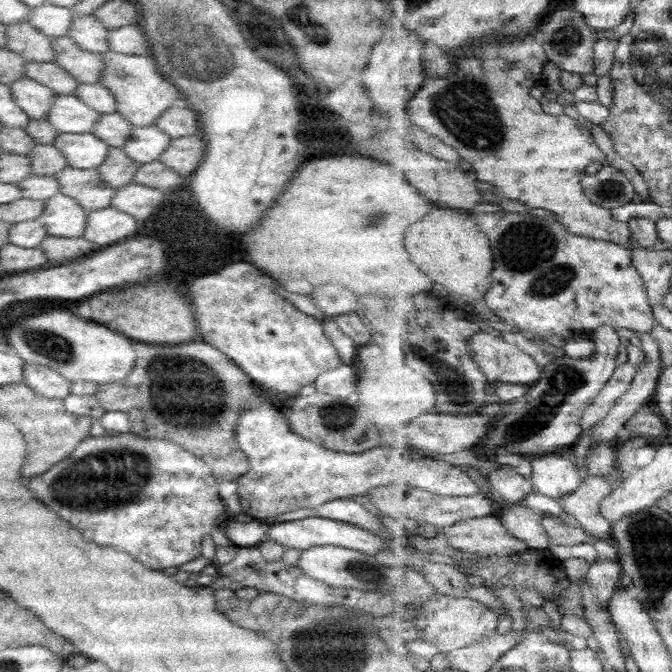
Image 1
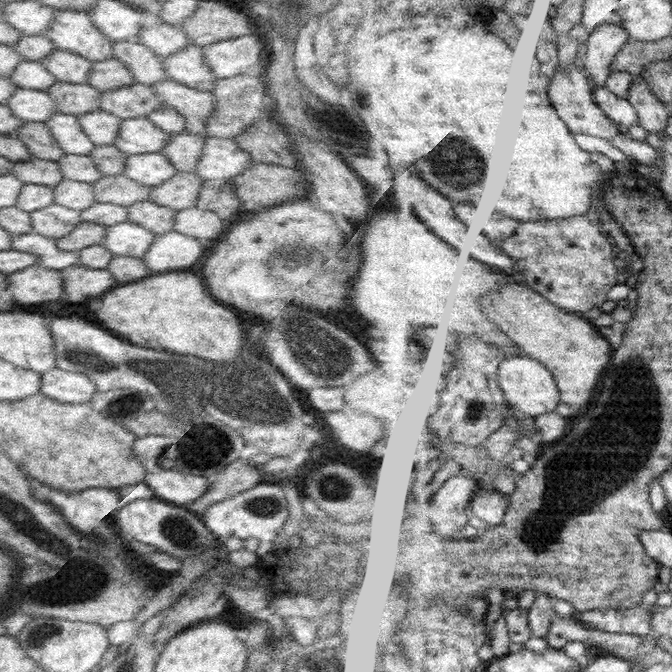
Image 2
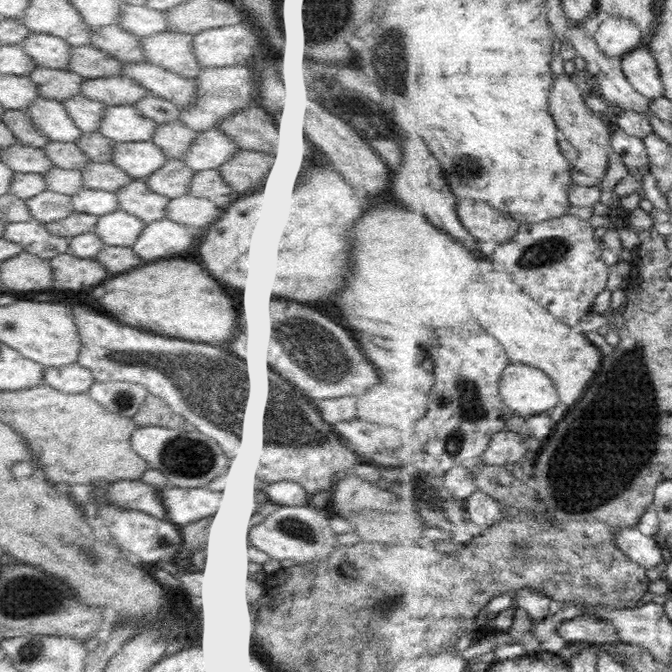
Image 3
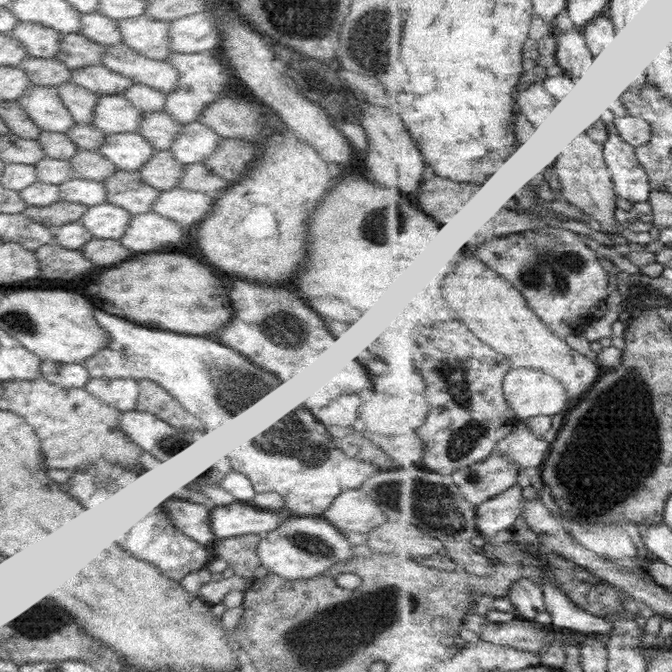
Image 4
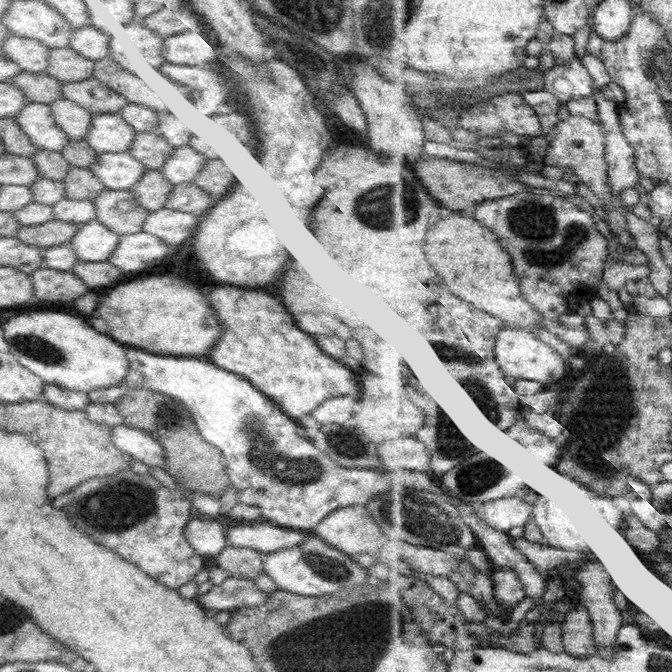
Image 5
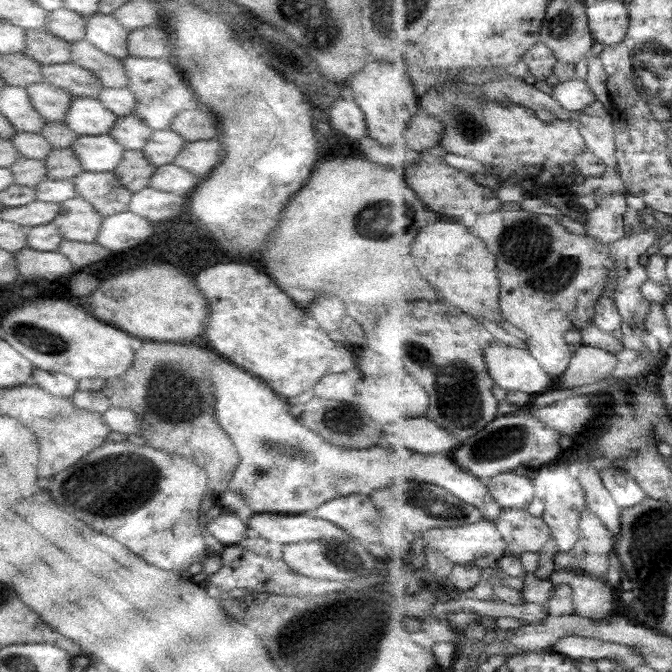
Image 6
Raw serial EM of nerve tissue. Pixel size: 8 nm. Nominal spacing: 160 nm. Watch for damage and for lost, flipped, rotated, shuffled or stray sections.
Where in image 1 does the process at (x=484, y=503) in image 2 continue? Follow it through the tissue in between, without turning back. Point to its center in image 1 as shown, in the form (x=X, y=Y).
(x=512, y=486)

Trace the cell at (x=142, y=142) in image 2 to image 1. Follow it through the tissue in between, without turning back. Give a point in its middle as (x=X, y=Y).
(x=67, y=115)

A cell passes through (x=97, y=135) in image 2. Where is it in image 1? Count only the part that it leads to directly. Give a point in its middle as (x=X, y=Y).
(x=35, y=100)

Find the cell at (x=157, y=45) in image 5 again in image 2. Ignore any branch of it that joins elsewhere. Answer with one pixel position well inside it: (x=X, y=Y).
(x=187, y=67)

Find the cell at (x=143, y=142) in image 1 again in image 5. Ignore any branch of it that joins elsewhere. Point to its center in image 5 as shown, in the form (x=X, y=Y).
(x=181, y=165)

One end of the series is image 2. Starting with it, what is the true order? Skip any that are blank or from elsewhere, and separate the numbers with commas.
2, 3, 4, 5, 6, 1

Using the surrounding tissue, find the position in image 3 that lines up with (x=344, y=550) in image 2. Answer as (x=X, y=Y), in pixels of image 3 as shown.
(x=361, y=564)

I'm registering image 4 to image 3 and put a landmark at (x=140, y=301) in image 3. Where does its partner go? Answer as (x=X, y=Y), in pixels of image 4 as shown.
(x=144, y=296)

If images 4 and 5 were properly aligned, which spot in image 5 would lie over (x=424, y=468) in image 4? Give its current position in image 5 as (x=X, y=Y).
(x=413, y=476)

